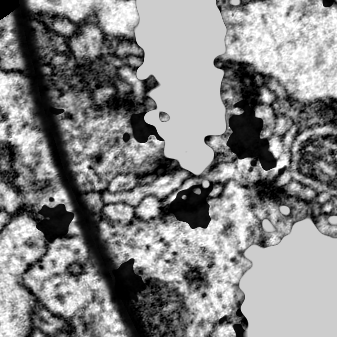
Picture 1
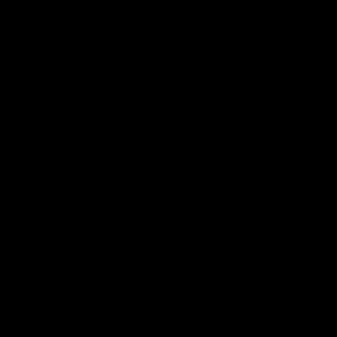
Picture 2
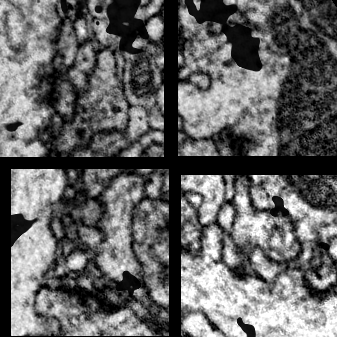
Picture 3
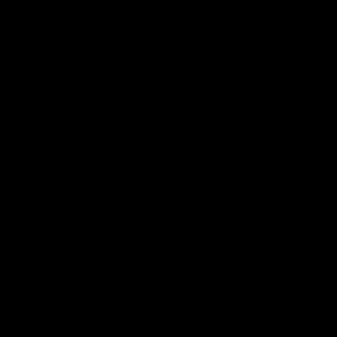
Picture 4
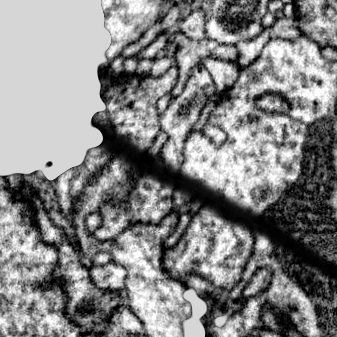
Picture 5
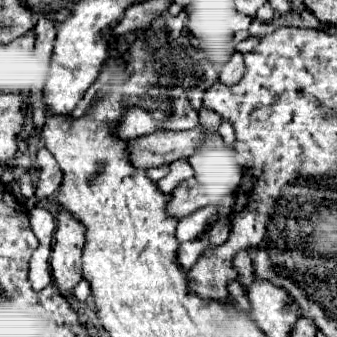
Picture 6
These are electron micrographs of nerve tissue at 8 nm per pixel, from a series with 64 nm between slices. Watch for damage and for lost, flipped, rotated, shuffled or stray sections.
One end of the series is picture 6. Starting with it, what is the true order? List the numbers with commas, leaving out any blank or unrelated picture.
6, 3, 5, 1

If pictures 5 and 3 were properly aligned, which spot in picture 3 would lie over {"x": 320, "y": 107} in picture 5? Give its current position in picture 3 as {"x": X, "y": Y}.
{"x": 266, "y": 1}

